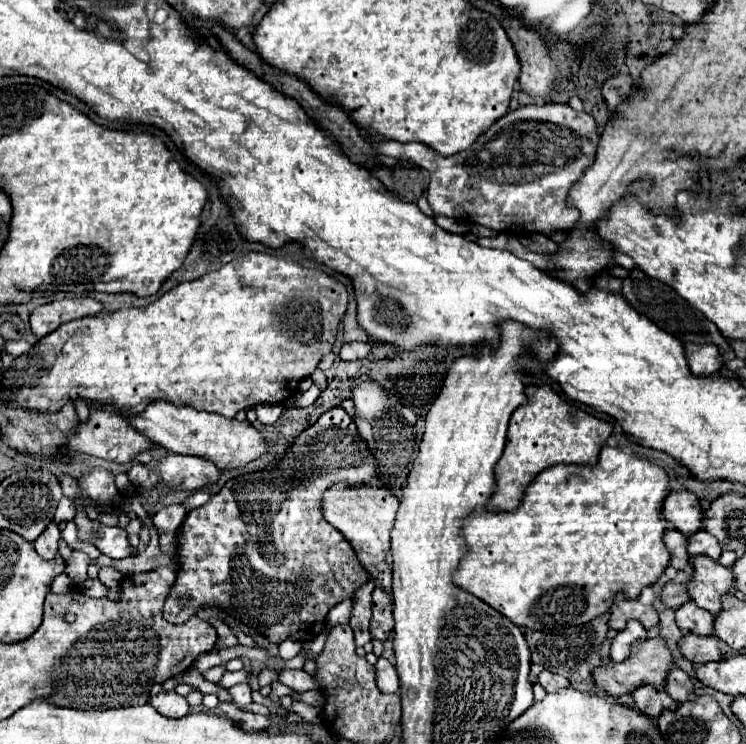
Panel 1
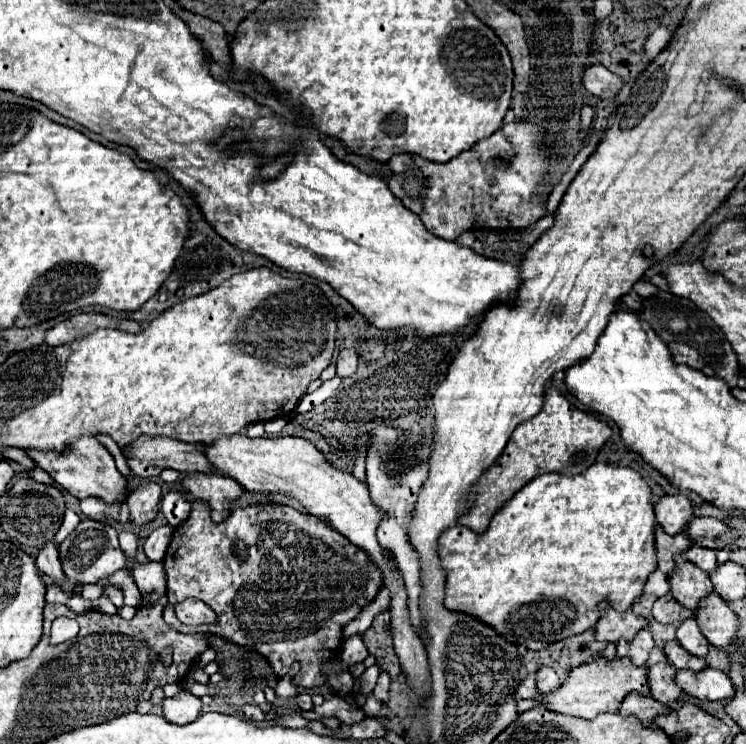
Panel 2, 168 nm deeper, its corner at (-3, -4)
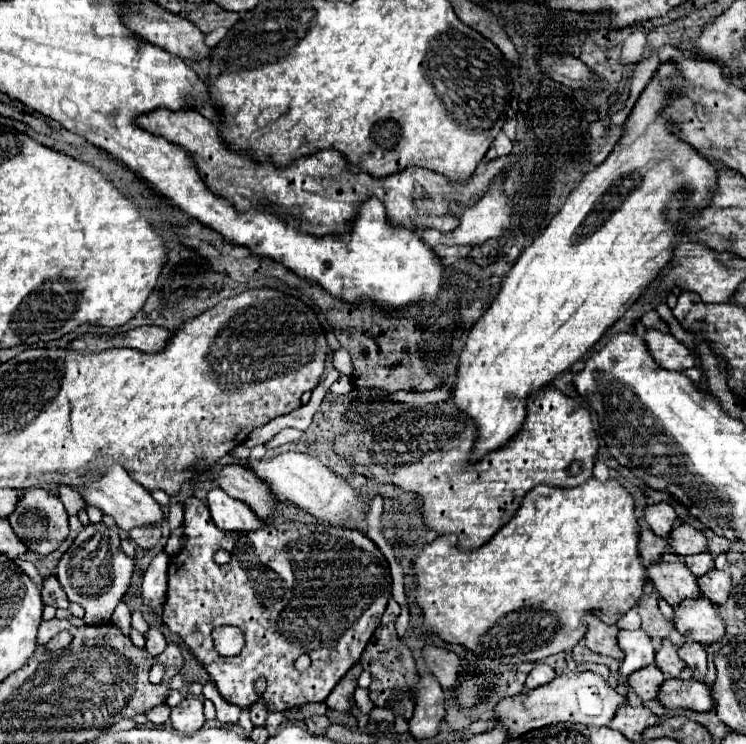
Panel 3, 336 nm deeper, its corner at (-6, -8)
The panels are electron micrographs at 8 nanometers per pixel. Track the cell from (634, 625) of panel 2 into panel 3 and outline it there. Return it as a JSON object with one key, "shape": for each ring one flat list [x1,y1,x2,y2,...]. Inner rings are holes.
{"shape":[[586,614,584,616,584,624,588,626,584,638,582,638,582,644,596,652,596,654,604,654,604,656,612,656,616,660,622,660,624,652,620,650,618,646,618,626,608,626,604,622,598,620,596,614]]}

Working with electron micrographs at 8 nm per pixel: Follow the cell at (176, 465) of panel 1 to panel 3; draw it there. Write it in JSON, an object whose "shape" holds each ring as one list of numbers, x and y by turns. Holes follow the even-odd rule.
{"shape":[[222,488,208,492,208,508,214,524,224,532,254,532,262,528,262,522,256,518,256,514,244,502,230,498]]}

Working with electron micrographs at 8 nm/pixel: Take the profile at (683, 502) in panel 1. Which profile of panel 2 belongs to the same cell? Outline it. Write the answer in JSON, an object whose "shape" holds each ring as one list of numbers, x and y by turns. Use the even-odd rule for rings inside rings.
{"shape":[[663,496,655,504,655,518,667,534,681,534,693,518,693,502,687,496]]}

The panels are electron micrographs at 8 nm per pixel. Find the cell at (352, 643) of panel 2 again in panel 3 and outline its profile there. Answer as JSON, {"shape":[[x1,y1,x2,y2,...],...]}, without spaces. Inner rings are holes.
{"shape":[[356,664,354,668,350,668,350,672,338,682,338,686,330,692,330,696,326,698,326,706,330,710,338,710,338,712,348,712,352,708,352,694,356,690,356,680,362,674,362,666]]}

